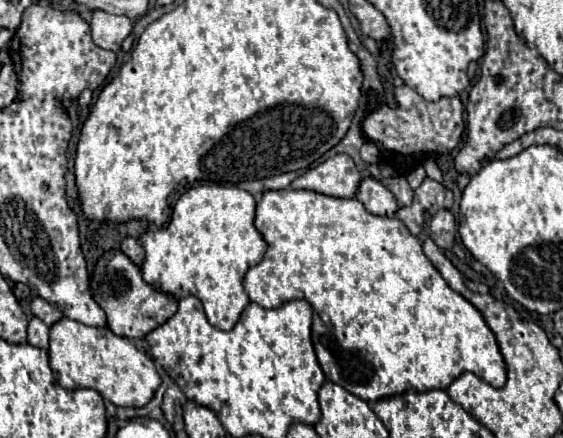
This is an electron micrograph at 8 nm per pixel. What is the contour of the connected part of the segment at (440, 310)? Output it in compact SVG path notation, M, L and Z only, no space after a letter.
M282 189L262 195L256 205L256 227L268 241L268 251L256 267L248 269L244 289L250 301L264 309L276 309L292 299L306 299L312 305L314 351L328 381L344 385L344 389L364 397L368 403L406 391L446 391L466 371L492 387L504 387L506 363L492 329L468 299L448 287L440 271L424 255L420 241L398 217L372 215L358 199Z

